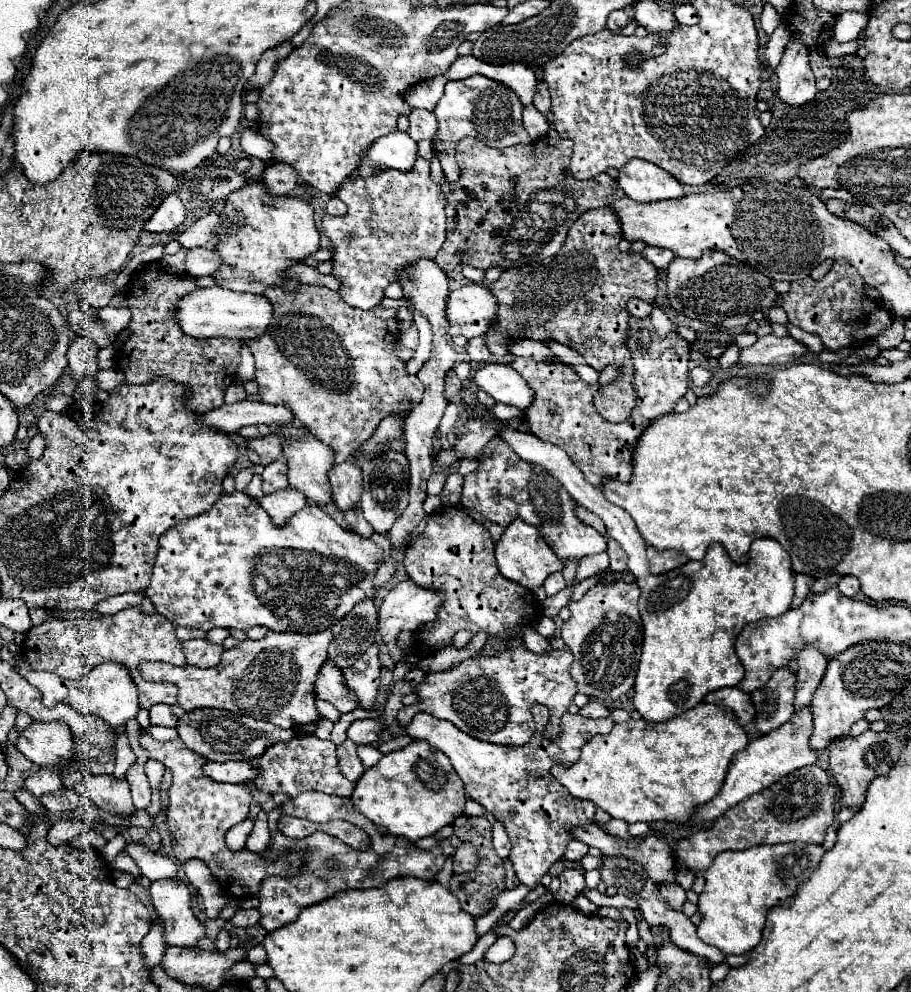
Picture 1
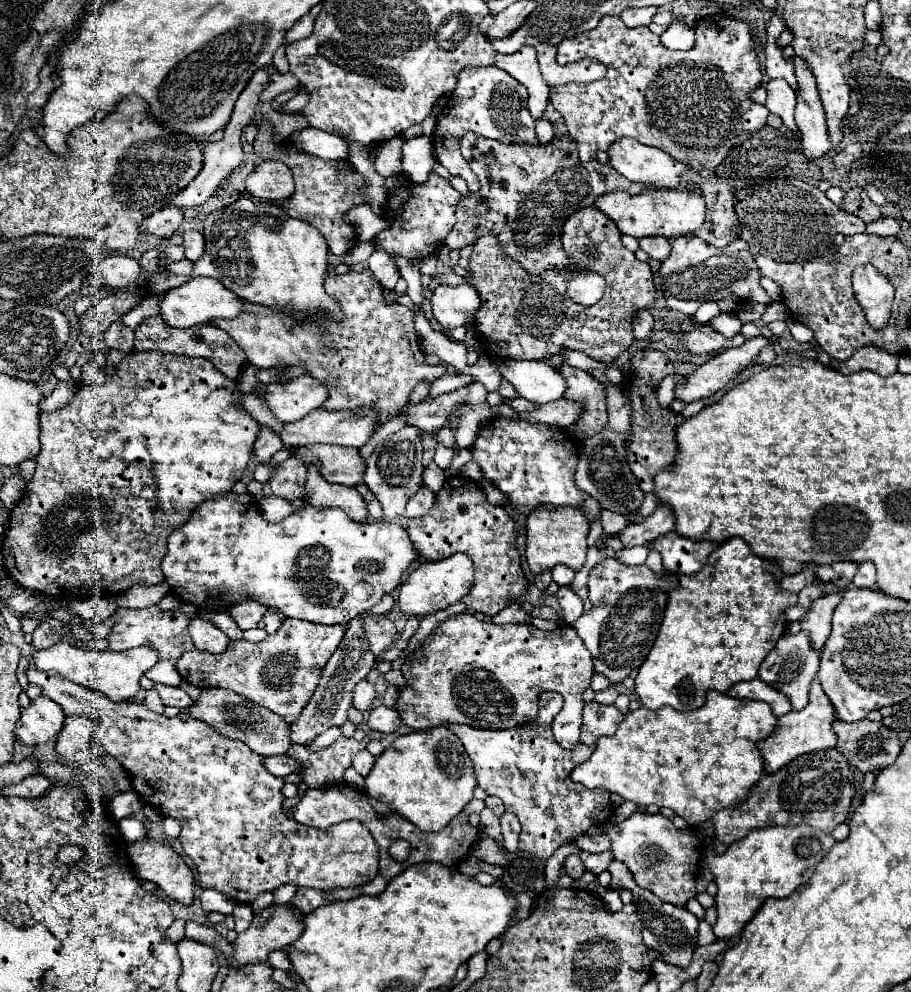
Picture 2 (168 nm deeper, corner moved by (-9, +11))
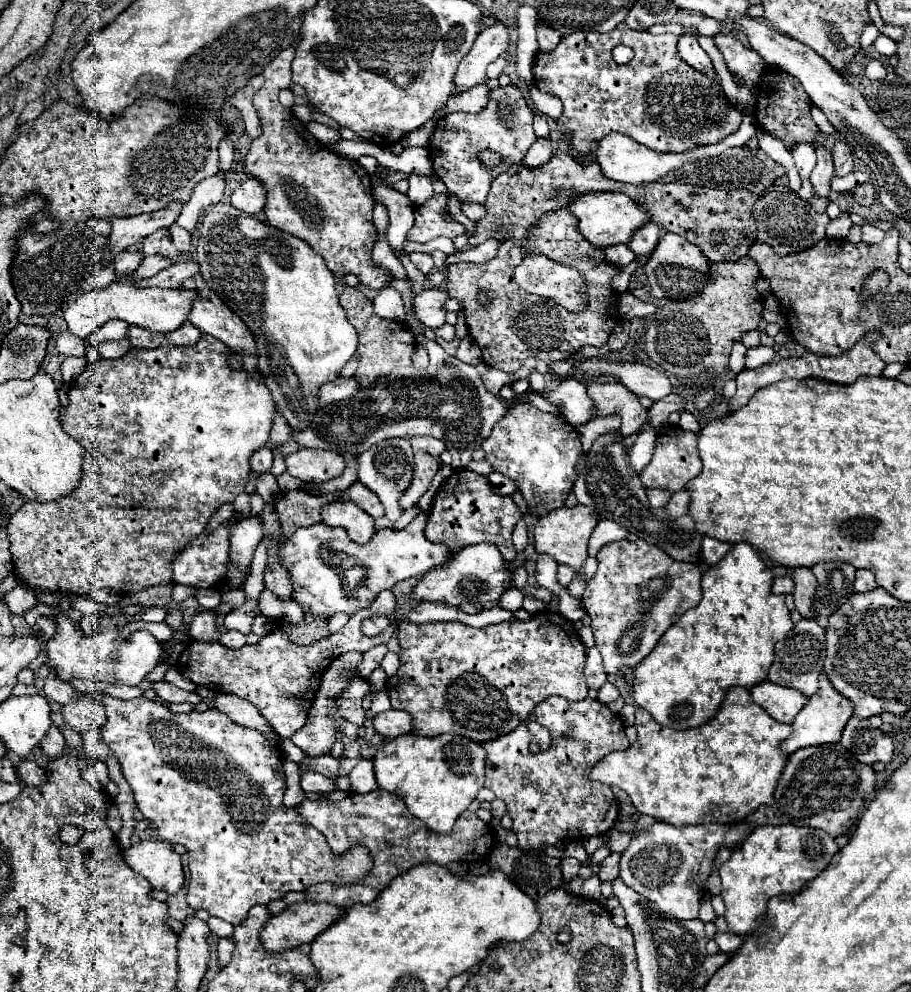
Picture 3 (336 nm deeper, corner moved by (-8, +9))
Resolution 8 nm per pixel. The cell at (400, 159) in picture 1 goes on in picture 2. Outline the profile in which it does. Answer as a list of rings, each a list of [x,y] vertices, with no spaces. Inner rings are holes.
[[[426,135],[406,139],[402,147],[402,165],[404,175],[414,185],[422,185],[422,181],[428,181],[428,175],[434,171],[432,139]]]

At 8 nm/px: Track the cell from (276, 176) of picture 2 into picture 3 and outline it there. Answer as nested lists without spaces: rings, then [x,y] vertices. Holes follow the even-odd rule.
[[[251,177],[231,193],[231,203],[247,215],[255,215],[265,207],[267,187],[259,179]]]

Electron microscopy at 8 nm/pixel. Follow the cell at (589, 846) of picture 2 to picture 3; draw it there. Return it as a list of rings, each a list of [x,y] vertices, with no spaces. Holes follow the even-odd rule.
[[[611,829],[611,837],[607,839],[607,847],[609,847],[609,851],[623,853],[629,841],[631,841],[631,833],[621,833],[617,829]]]

